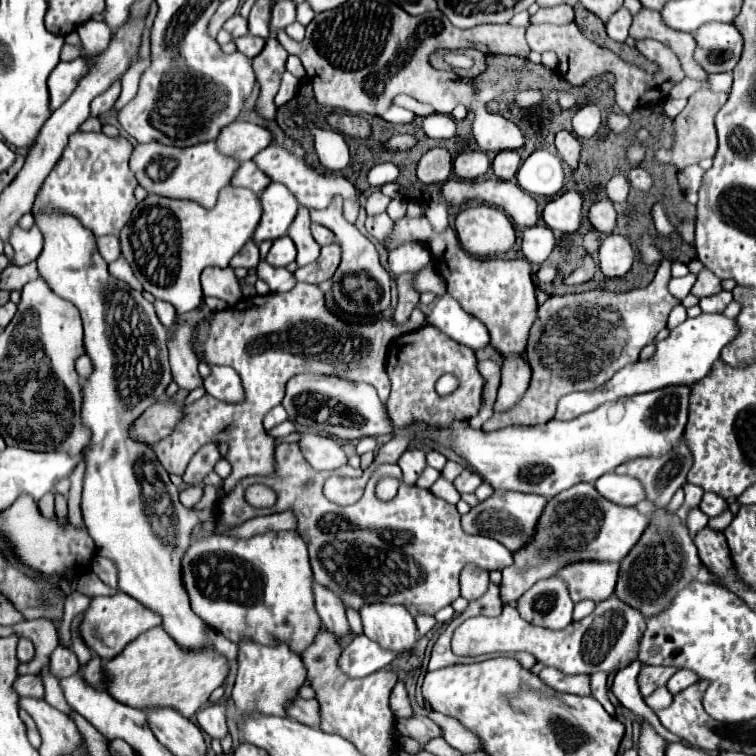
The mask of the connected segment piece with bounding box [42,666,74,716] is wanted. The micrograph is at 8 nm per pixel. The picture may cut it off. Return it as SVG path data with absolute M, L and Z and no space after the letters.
M48 666L42 670L42 680L44 680L44 688L46 688L46 698L44 698L44 700L46 700L50 706L54 706L56 710L60 710L60 712L72 716L74 710L68 706L68 702L66 702L66 698L64 698L64 692L62 692L62 688L60 688L60 682L58 682L58 678L52 678L52 674L48 672Z

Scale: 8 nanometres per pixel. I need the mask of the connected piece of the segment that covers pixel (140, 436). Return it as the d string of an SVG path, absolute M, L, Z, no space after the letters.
M156 402L156 404L152 404L130 426L130 430L128 430L130 438L140 444L154 446L158 440L166 438L174 430L178 420L182 418L182 408L184 408L182 402L176 402L176 404Z

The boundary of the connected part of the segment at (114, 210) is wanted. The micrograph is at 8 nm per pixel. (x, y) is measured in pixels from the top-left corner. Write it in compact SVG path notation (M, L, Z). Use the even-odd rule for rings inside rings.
M74 132L54 170L40 188L34 210L58 210L64 214L74 214L86 228L94 232L94 236L118 236L130 218L130 212L138 204L134 198L134 188L138 182L128 168L132 150L132 144L124 136L110 138L104 132Z

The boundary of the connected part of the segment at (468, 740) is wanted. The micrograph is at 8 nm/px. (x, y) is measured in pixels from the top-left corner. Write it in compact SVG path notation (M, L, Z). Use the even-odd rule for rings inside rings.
M430 712L428 714L444 732L444 740L454 746L456 750L460 750L462 754L470 754L470 752L476 752L478 746L480 746L480 740L466 728L460 724L460 720L454 720L452 716L444 716L440 712Z

